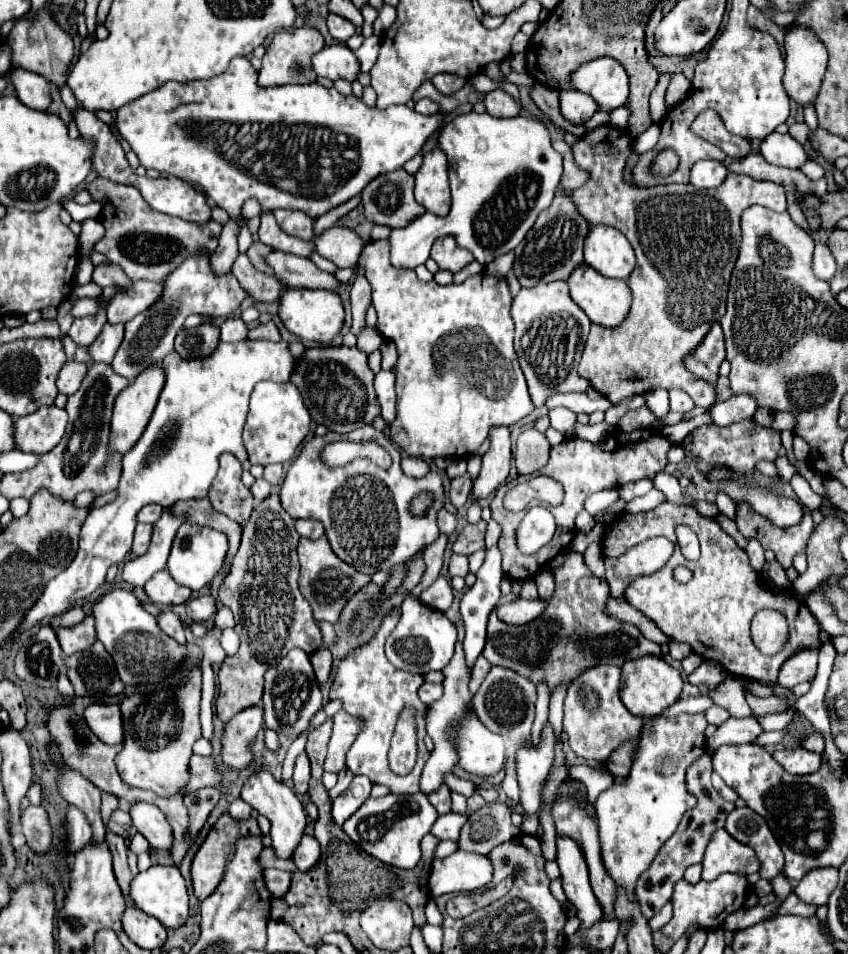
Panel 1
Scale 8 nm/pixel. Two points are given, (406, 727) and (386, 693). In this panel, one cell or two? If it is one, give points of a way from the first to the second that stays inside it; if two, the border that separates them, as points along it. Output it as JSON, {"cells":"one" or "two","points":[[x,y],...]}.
{"cells":"two","points":[[415,766],[418,756],[418,744],[417,718],[414,706],[403,706],[403,709],[399,712],[394,734],[390,741],[390,750],[388,751]]}

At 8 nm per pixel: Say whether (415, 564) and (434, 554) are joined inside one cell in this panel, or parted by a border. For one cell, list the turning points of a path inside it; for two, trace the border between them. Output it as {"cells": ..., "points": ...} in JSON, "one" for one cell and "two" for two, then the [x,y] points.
{"cells":"two","points":[[408,594],[409,592],[412,592],[414,588],[420,583],[426,571],[426,563],[423,561],[422,558]]}

